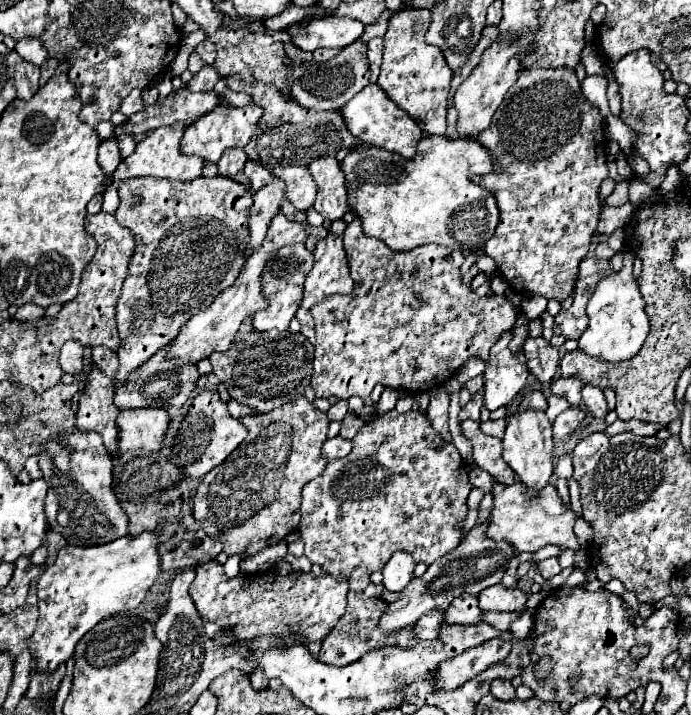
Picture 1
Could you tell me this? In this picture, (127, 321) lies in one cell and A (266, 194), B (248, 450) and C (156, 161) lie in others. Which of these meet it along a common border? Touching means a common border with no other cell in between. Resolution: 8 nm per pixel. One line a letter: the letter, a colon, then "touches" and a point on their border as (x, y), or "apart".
A: touches (247, 225)
B: apart
C: touches (159, 177)

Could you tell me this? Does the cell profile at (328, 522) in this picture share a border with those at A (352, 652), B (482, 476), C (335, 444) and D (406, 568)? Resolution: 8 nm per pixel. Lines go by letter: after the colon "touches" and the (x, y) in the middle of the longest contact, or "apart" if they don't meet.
A: touches (356, 591)
B: touches (468, 478)
C: touches (345, 455)
D: touches (401, 550)

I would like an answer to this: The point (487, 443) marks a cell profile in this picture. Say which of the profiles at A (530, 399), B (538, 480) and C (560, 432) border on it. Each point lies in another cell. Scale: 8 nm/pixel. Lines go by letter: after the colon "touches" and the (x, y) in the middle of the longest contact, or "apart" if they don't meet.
A: apart
B: touches (507, 463)
C: apart

